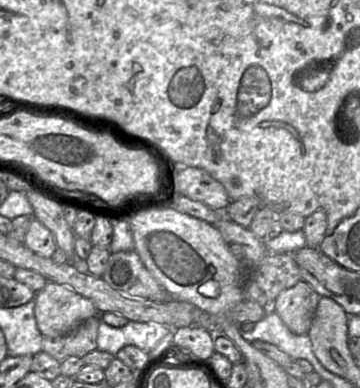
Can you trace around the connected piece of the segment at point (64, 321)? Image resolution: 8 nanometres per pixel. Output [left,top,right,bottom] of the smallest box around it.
[34,282,99,336]

